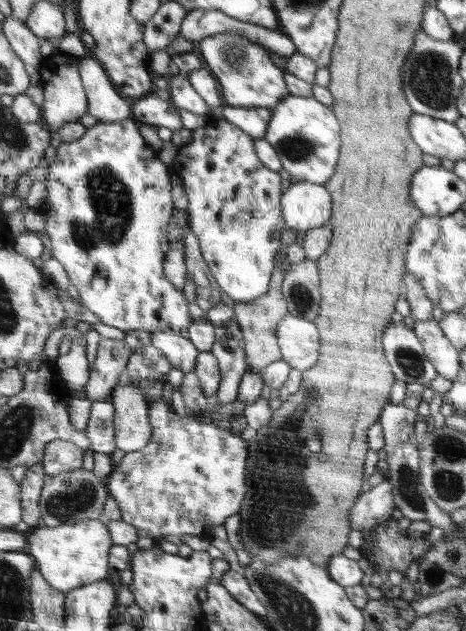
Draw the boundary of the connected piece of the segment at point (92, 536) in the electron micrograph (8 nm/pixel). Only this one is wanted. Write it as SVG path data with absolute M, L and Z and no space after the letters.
M94 519L31 529L26 551L35 559L35 567L40 569L49 585L65 593L70 589L103 580L109 573L108 557L112 546L111 534L106 524Z

